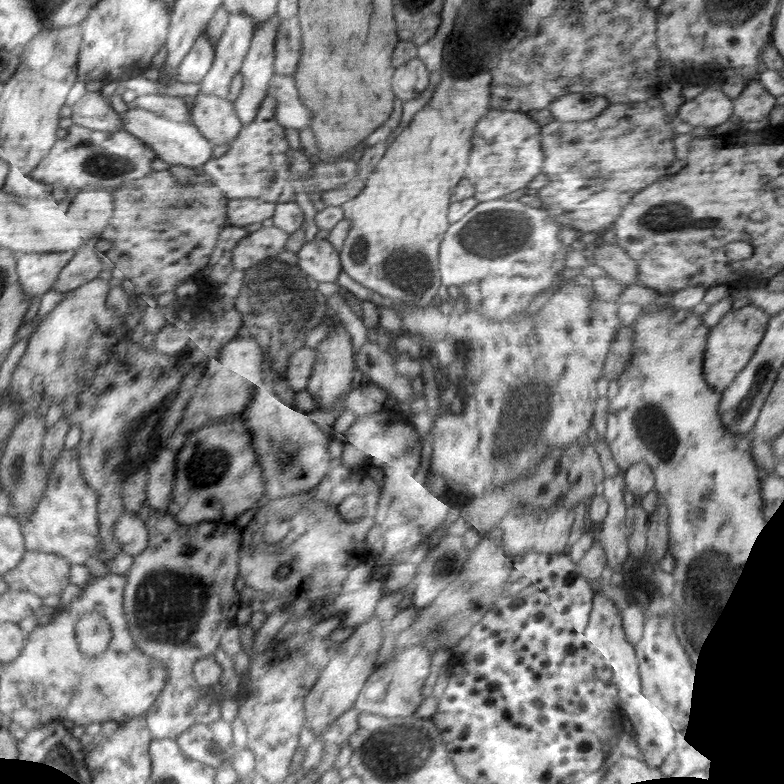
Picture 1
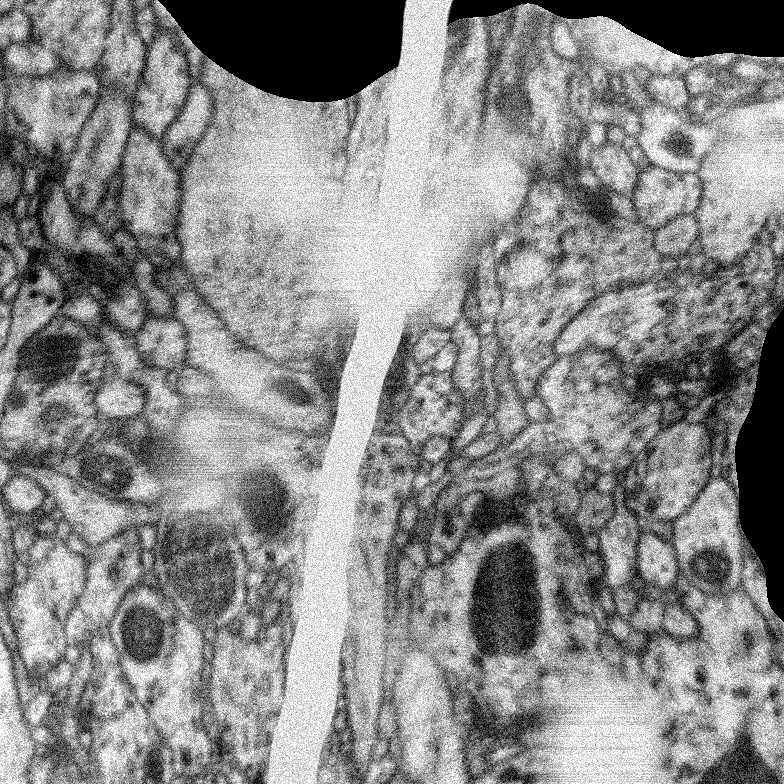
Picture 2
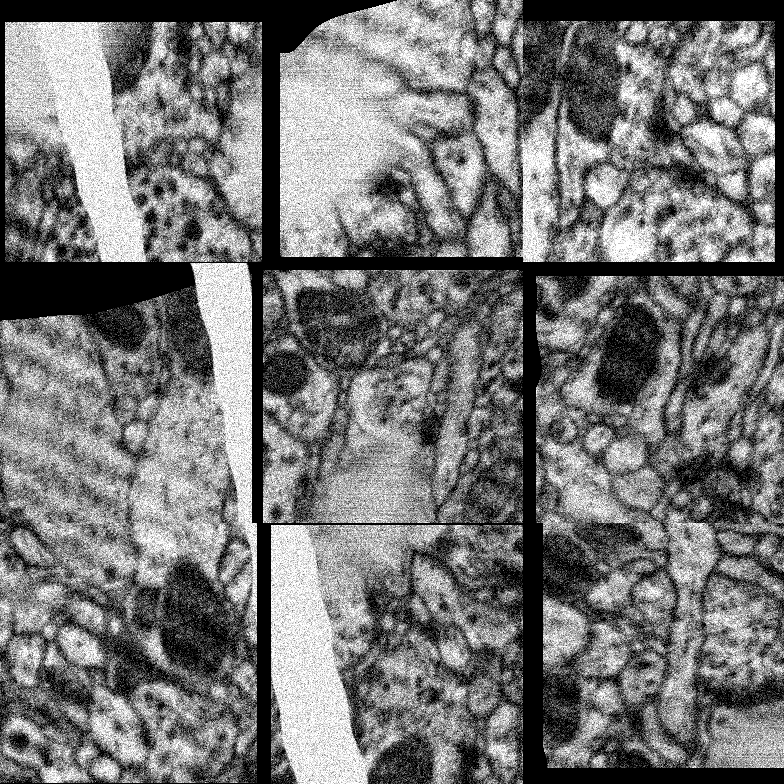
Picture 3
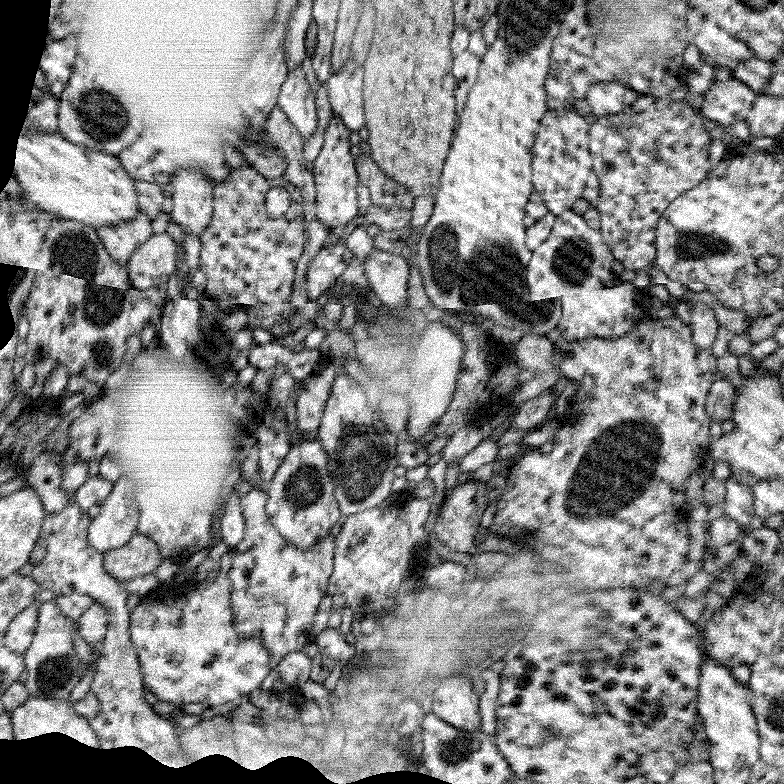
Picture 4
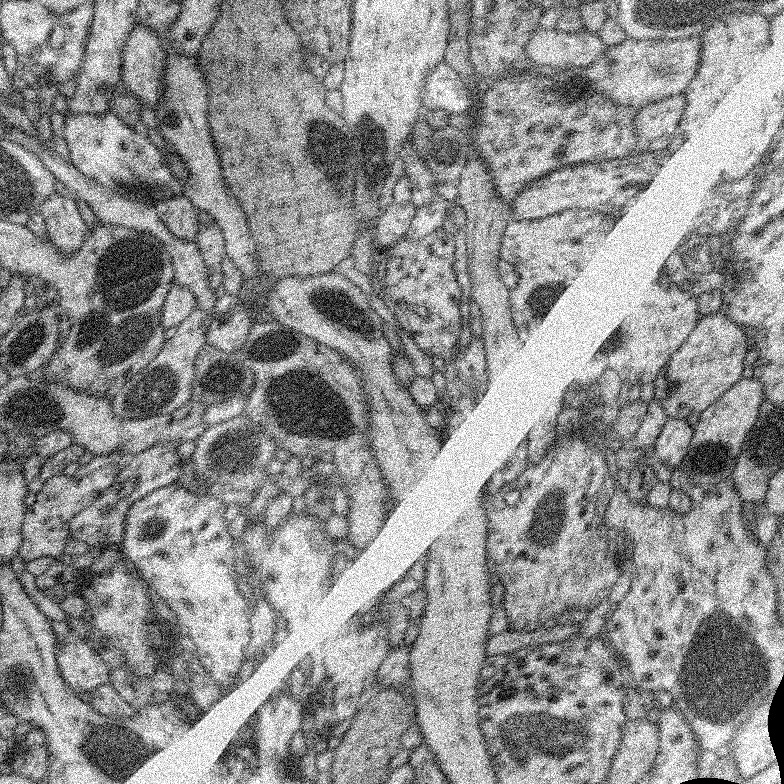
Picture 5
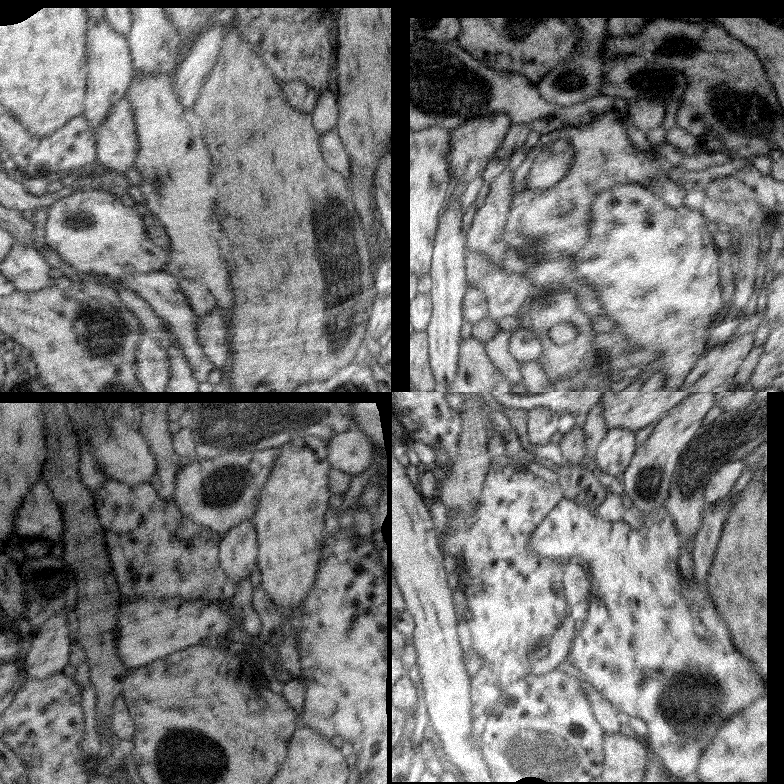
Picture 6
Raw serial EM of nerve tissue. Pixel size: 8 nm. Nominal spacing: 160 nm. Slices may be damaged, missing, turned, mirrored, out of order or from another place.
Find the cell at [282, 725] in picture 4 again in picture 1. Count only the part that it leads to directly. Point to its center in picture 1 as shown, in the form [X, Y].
[212, 744]

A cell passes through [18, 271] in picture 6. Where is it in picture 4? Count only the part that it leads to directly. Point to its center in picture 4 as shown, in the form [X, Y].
[194, 196]

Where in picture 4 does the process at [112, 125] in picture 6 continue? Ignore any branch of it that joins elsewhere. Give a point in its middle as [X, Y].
[345, 90]

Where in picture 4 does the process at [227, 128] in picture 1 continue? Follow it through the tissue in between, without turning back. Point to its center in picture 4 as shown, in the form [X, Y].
[298, 101]

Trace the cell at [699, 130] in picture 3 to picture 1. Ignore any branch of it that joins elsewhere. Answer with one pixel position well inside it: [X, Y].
[709, 110]

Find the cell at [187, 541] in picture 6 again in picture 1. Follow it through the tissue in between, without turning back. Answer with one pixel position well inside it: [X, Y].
[606, 157]

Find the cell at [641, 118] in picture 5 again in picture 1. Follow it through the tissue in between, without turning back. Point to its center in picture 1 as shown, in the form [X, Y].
[756, 104]

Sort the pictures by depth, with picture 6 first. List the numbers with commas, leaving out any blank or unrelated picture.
6, 5, 2, 3, 4, 1

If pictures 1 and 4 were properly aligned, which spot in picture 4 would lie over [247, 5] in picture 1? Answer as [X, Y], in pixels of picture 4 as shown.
[331, 9]

